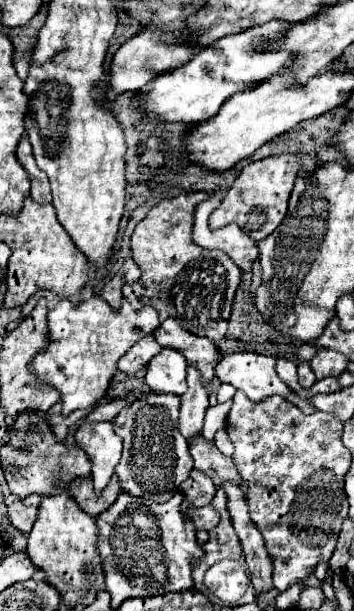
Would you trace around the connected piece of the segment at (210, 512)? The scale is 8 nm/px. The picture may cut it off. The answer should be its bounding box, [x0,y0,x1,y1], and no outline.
[187,506,219,532]

